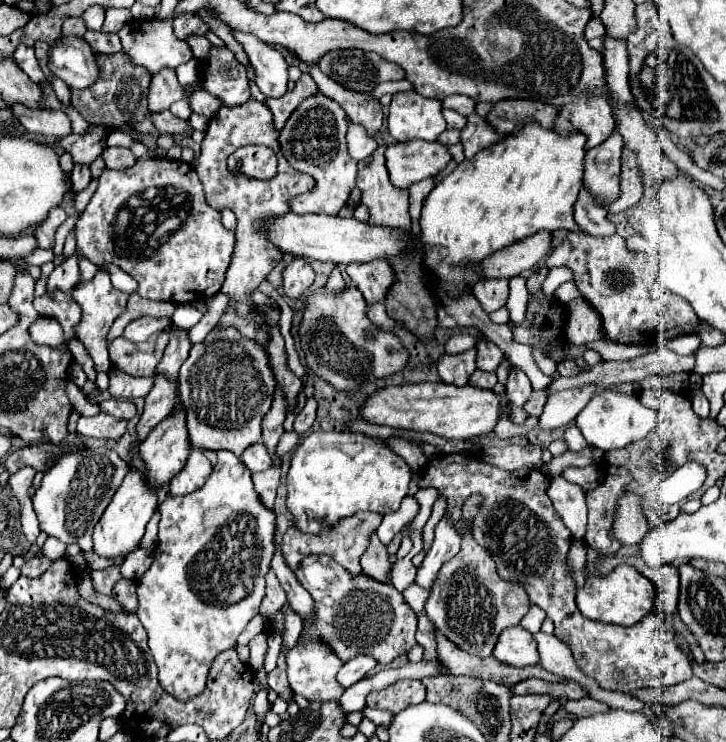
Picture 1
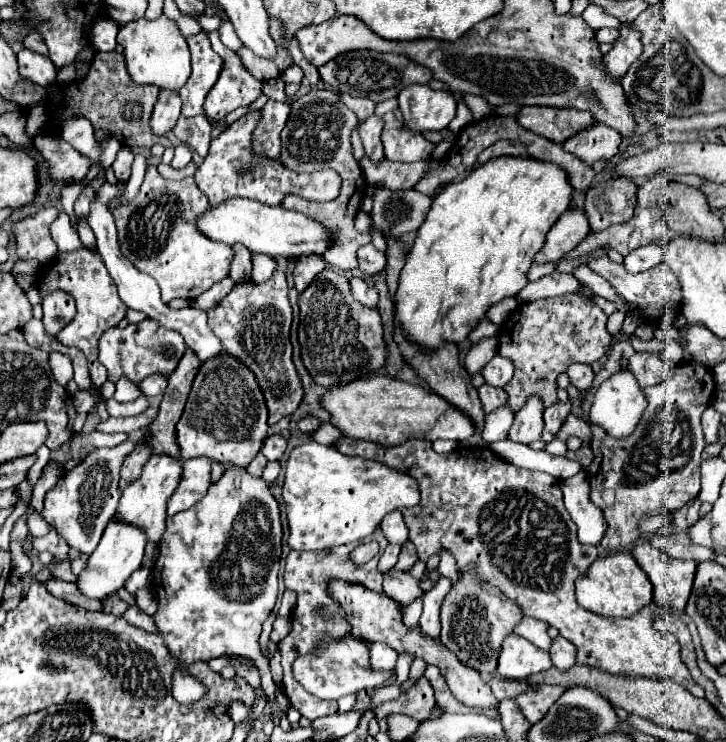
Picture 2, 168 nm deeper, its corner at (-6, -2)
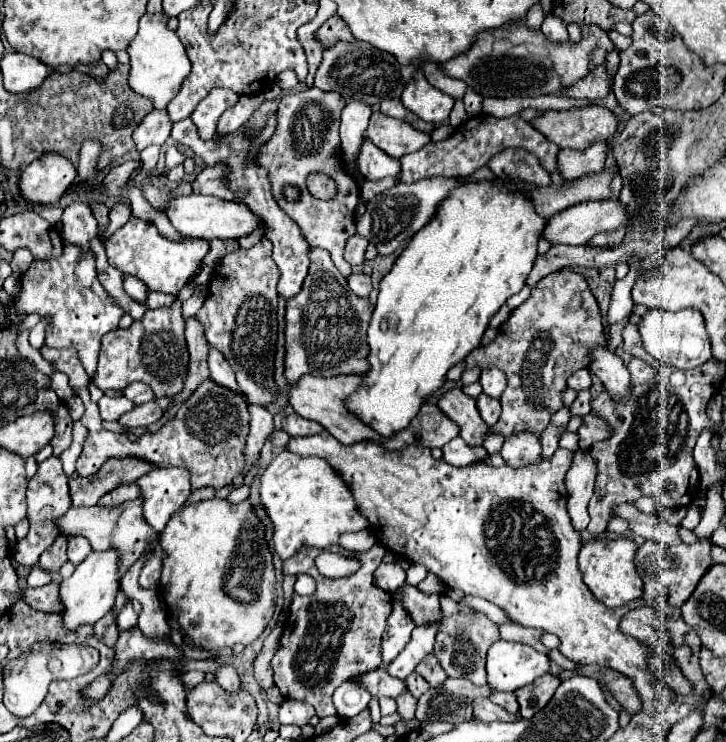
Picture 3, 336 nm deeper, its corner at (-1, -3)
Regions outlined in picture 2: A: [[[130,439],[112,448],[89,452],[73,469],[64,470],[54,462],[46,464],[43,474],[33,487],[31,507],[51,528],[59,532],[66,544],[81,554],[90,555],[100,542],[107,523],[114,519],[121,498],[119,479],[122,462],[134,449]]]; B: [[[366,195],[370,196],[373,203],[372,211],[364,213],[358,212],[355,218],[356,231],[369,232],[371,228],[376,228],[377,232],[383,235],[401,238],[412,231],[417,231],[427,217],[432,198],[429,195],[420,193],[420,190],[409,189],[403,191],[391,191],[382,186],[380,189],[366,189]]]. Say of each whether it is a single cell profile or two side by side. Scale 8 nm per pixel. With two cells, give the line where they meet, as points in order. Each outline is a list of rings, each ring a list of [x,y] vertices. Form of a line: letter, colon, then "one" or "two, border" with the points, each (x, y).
A: two, border (63, 469), (59, 479), (45, 494), (42, 507), (38, 512)
B: one

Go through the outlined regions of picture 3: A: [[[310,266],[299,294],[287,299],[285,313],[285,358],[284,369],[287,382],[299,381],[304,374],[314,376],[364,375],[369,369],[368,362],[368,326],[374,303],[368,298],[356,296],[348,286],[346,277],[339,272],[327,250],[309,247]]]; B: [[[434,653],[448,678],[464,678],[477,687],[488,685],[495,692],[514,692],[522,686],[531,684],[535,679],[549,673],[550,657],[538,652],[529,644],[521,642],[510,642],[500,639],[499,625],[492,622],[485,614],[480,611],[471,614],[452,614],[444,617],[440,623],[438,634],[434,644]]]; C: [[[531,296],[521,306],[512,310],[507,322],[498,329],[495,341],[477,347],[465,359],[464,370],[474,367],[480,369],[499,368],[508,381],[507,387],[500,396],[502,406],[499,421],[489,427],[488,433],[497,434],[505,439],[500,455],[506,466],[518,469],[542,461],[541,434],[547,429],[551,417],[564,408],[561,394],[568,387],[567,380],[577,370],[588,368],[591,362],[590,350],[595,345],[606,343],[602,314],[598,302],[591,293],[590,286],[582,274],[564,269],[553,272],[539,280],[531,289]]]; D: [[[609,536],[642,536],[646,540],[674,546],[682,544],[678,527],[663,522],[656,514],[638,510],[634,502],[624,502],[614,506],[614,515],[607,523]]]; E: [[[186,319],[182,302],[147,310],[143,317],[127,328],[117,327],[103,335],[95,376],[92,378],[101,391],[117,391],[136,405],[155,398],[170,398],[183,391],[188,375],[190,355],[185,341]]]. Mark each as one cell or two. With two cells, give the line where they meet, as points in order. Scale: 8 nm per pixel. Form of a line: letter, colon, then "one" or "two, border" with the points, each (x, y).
A: one
B: two, border (500, 639), (497, 639), (486, 651), (484, 667), (487, 684)
C: two, border (539, 437), (535, 433), (524, 431), (514, 433), (505, 439)
D: two, border (614, 515), (618, 515), (627, 523), (631, 535)
E: two, border (121, 393), (133, 381), (140, 380), (153, 392), (155, 397)

